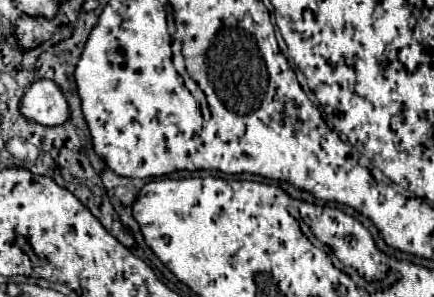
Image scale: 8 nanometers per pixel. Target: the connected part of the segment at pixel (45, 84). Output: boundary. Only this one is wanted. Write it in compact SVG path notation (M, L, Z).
M39 79L29 85L21 99L21 115L27 121L35 121L45 127L61 125L69 119L69 107L55 83L49 79Z

